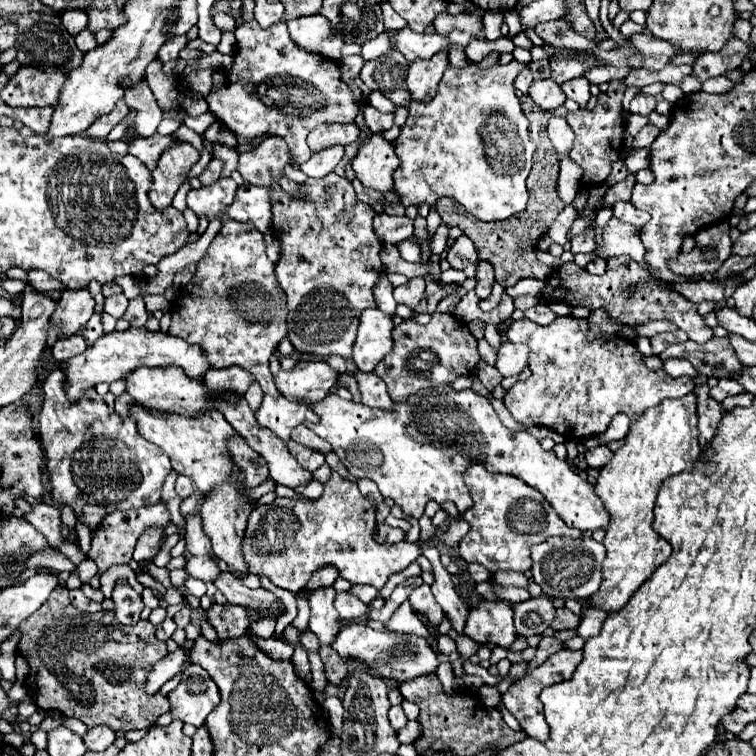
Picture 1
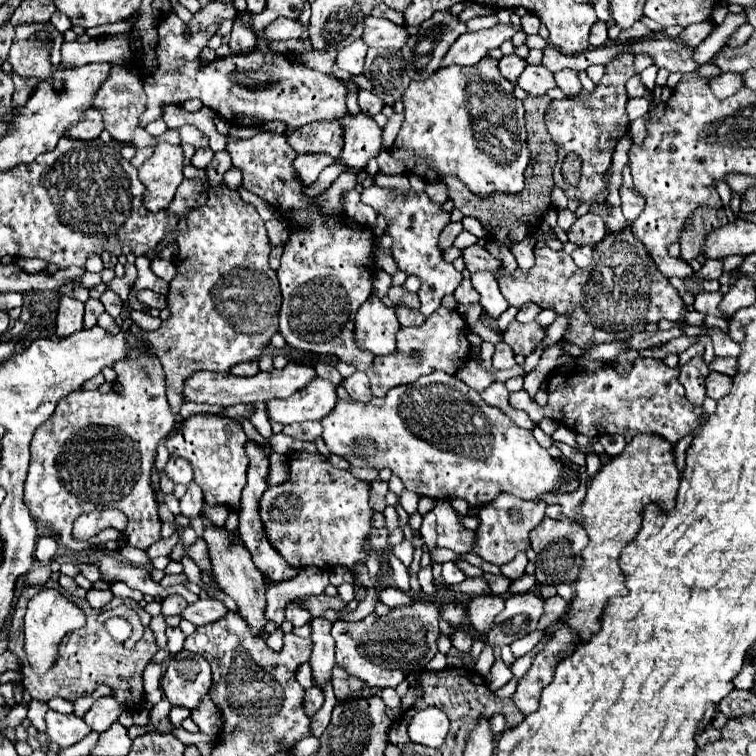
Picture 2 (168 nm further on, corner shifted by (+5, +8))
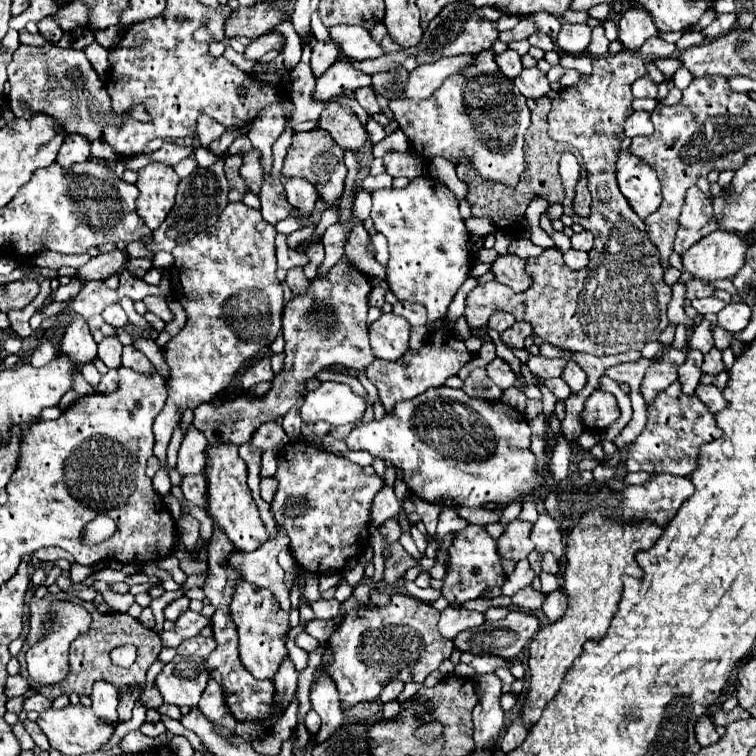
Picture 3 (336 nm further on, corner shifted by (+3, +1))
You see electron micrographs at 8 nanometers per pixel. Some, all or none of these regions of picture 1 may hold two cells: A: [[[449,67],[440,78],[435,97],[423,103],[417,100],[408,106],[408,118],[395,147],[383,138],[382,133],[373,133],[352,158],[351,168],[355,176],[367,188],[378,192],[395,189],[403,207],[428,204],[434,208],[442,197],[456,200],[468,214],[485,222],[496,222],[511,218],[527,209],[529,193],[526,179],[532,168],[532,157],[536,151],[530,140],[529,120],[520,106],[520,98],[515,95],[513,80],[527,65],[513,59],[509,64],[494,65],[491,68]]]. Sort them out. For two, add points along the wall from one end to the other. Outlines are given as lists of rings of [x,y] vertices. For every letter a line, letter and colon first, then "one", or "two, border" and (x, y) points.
A: two, border (394, 147), (394, 152), (399, 161), (392, 174), (394, 188)

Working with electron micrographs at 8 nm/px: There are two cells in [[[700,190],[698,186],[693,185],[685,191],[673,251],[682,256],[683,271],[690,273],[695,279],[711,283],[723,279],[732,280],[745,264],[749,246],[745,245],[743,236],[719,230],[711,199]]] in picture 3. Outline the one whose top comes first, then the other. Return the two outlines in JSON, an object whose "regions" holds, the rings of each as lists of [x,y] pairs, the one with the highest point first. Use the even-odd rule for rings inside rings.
{"regions":[[[[693,185],[685,191],[685,201],[673,244],[673,251],[680,256],[687,253],[688,248],[697,241],[719,230],[711,199],[700,190],[698,186]]],[[[716,230],[681,255],[683,271],[711,283],[732,280],[745,264],[747,249],[749,246],[745,245],[743,236]]]]}

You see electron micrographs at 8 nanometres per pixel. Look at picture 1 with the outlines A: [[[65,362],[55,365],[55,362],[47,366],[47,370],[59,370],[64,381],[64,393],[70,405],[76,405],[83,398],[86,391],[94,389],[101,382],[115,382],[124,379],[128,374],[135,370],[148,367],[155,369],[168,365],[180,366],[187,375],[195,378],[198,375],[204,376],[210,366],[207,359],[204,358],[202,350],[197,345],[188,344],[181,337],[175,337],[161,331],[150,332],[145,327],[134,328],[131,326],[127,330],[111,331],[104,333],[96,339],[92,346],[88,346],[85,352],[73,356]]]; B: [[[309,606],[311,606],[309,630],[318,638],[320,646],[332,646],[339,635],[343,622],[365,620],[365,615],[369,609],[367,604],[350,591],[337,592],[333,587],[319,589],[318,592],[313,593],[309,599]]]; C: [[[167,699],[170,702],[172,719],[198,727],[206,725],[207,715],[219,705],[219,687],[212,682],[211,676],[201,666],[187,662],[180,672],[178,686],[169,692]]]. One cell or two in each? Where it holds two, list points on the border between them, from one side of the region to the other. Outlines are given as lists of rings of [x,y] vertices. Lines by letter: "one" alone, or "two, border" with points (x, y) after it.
A: one
B: two, border (338, 592), (335, 595), (333, 605), (338, 613), (338, 618), (342, 622)
C: one

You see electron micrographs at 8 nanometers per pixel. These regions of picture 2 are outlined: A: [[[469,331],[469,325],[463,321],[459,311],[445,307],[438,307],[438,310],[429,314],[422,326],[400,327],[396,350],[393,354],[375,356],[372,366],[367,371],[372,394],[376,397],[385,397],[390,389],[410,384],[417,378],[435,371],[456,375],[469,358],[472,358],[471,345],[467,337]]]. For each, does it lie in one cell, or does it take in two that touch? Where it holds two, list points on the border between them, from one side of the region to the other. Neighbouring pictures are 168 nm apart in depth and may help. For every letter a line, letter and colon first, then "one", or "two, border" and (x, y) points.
A: one

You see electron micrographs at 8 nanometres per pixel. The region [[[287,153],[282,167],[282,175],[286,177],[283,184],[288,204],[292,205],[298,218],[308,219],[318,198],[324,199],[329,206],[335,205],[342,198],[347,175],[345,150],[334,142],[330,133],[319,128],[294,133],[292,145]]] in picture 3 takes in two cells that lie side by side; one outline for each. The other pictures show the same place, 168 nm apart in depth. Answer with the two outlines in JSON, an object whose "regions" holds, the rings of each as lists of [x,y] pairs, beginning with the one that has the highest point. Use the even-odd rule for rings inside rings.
{"regions":[[[[319,128],[313,131],[294,133],[292,145],[290,145],[287,153],[283,163],[284,167],[282,167],[284,177],[303,177],[314,186],[317,196],[324,199],[329,206],[335,205],[342,198],[347,175],[344,162],[345,150],[342,150],[334,142],[330,133]]],[[[289,177],[284,181],[286,199],[298,218],[308,219],[314,211],[317,196],[314,186],[303,177]]]]}

